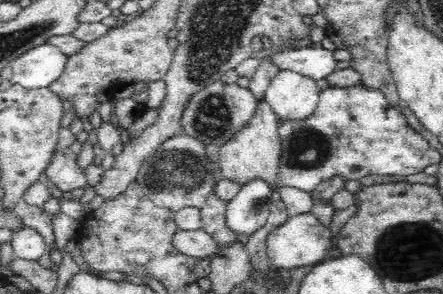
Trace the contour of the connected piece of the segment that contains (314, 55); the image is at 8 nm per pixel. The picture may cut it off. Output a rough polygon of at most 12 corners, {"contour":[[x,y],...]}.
{"contour":[[285,48],[271,56],[280,70],[312,80],[336,70],[334,50]]}

